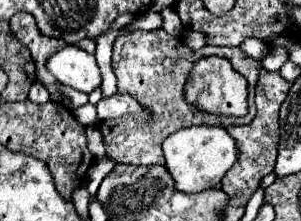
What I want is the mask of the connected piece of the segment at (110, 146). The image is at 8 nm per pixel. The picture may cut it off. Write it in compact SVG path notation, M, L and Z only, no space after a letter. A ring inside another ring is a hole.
M165 29L155 31L135 31L129 35L121 35L113 43L113 61L115 61L115 77L117 77L117 89L119 93L127 93L135 97L139 103L147 105L153 111L153 121L149 125L139 127L131 119L119 119L119 121L103 121L97 125L99 133L103 135L103 145L107 149L107 157L115 163L133 163L133 165L163 165L163 151L161 143L165 137L175 133L181 127L195 125L199 117L199 125L247 125L255 117L255 83L259 73L263 71L263 63L245 55L239 47L215 47L205 45L203 49L195 51L185 45L181 37L171 37ZM209 55L221 55L227 57L233 67L247 79L249 83L249 115L247 117L221 117L221 115L209 115L209 113L197 113L195 107L187 105L183 97L183 85L187 79L187 71L191 69L191 63L201 57Z

